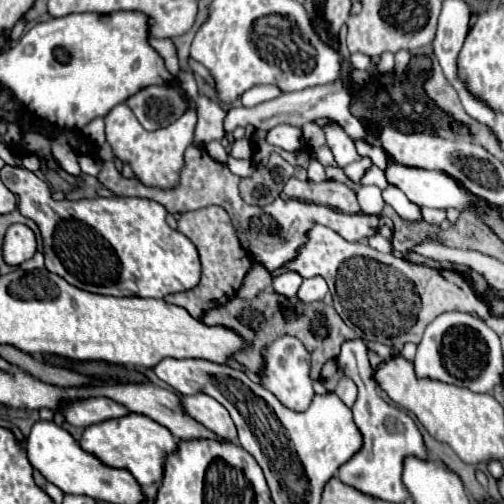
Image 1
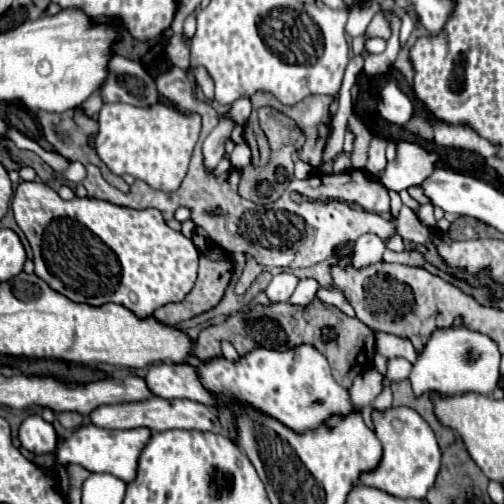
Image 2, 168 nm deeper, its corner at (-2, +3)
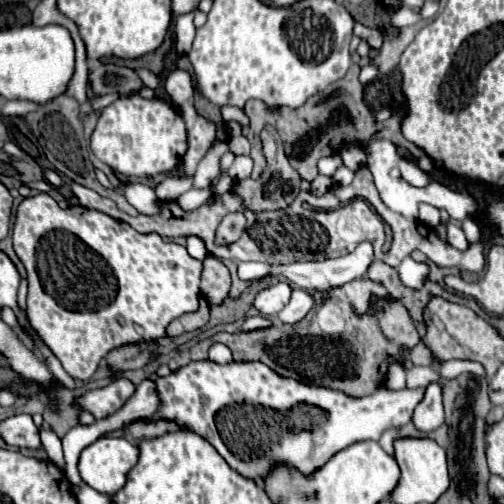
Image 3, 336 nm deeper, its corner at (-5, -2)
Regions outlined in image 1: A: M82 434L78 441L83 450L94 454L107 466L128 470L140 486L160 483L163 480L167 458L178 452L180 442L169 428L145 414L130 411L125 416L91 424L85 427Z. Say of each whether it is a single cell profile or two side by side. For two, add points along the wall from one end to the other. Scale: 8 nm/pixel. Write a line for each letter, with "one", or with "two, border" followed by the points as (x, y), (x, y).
A: one

